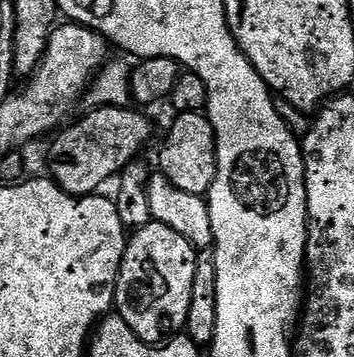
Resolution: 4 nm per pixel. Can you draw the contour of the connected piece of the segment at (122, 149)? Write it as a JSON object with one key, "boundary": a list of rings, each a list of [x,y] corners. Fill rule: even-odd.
{"boundary":[[[98,106],[90,109],[94,110],[88,111],[79,122],[71,121],[50,146],[49,173],[65,194],[90,196],[101,191],[98,189],[109,178],[117,179],[126,165],[141,155],[138,153],[150,138],[150,122],[142,115],[145,113],[141,109],[130,106]]]}

